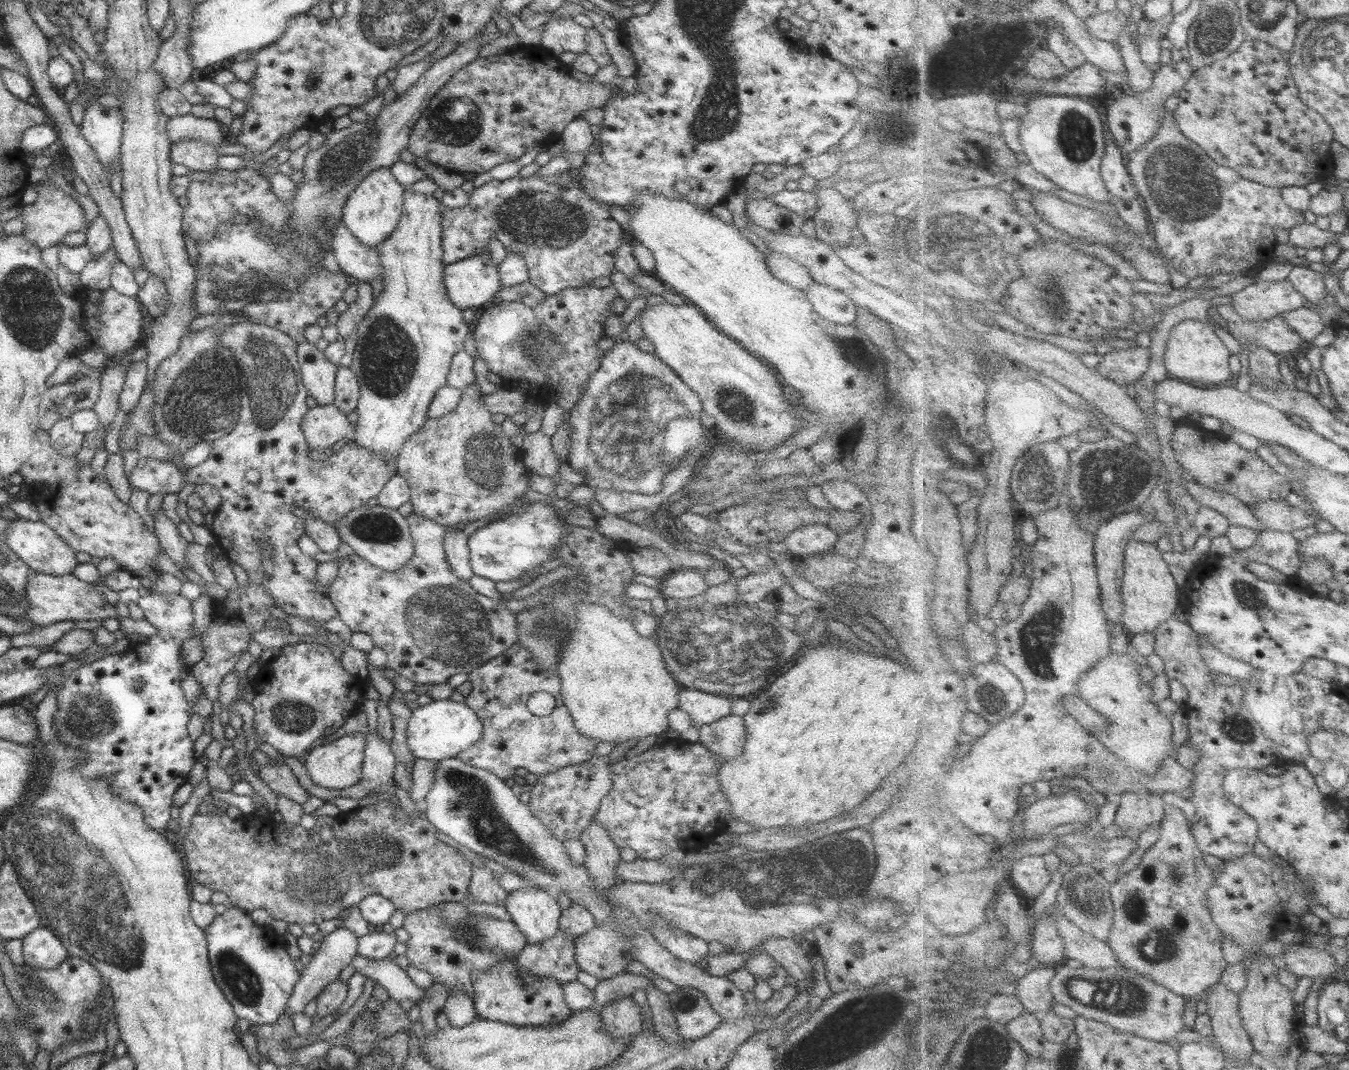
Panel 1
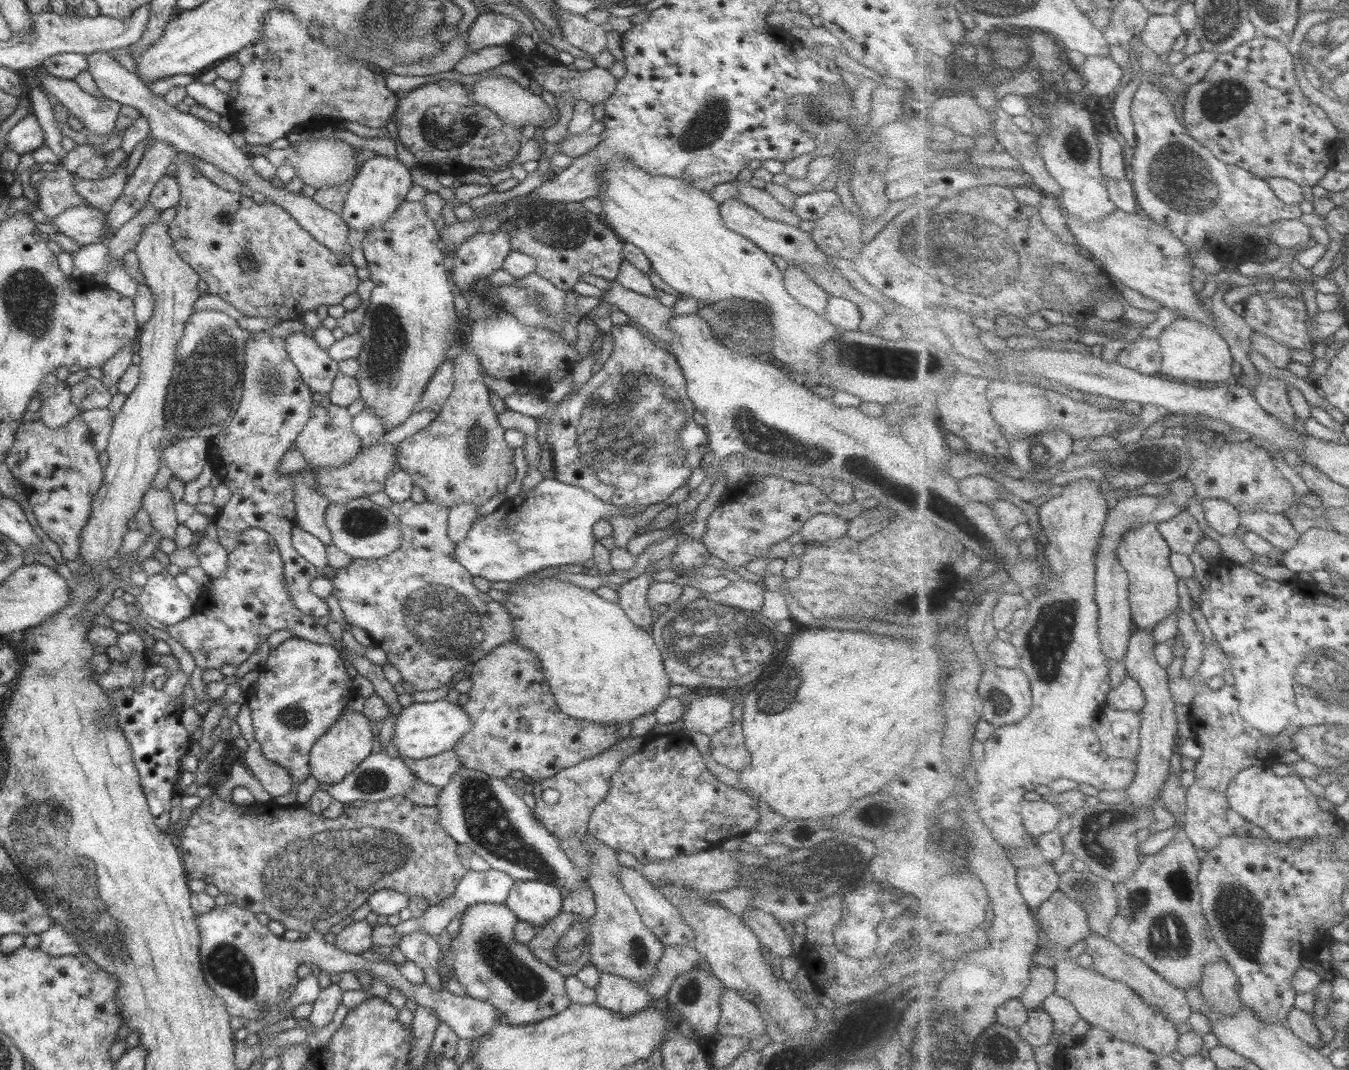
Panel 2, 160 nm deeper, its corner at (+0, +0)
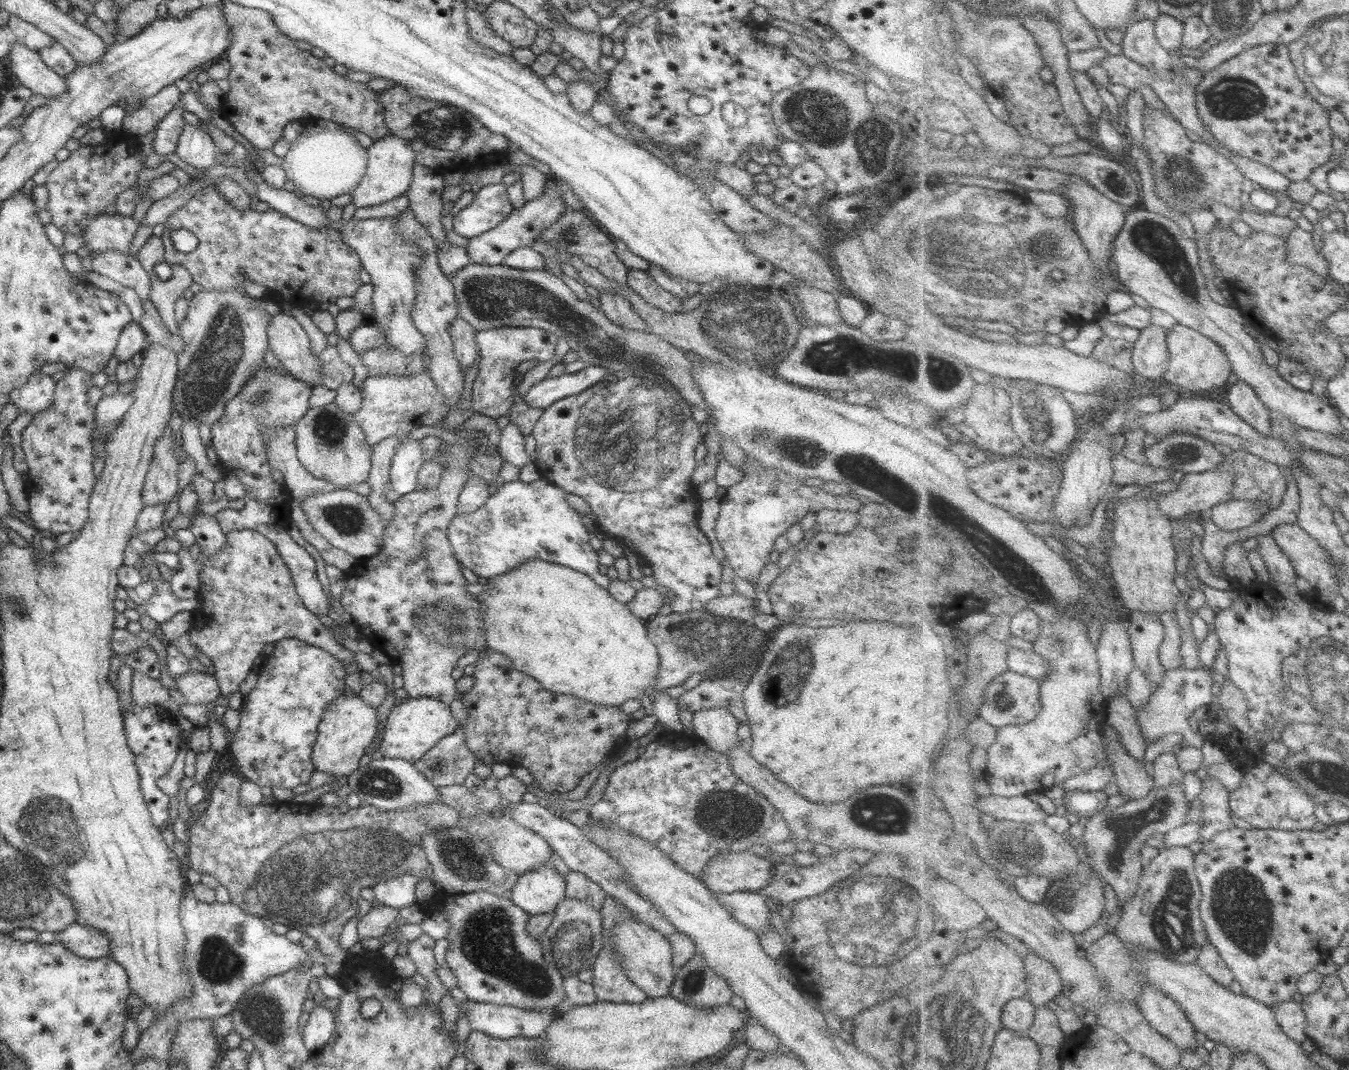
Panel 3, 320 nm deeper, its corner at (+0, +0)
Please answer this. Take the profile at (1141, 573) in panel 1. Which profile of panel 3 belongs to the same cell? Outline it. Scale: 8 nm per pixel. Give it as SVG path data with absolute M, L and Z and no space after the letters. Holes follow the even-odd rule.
M1157 496L1147 500L1124 498L1116 503L1114 546L1111 550L1109 577L1115 585L1114 592L1133 611L1147 615L1160 615L1176 610L1182 598L1182 590L1176 584L1180 575L1177 568L1178 556L1174 548L1174 521L1160 508Z

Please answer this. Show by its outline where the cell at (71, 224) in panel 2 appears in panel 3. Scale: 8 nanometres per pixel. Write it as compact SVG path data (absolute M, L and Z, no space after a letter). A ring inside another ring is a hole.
M100 215L93 218L87 225L82 237L87 242L86 249L98 252L118 250L132 255L132 241L138 232L139 222L131 216Z

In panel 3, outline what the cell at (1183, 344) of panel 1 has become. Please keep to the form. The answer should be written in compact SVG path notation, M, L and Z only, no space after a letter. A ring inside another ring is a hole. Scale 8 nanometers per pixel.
M1178 322L1168 333L1171 352L1171 365L1164 378L1173 387L1186 394L1198 395L1203 391L1210 391L1216 386L1225 387L1234 373L1233 363L1229 353L1216 340L1206 336L1198 329L1190 328Z

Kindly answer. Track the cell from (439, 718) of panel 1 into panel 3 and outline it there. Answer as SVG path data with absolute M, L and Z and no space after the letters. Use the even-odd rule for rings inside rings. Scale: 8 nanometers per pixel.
M428 697L408 699L393 707L391 711L378 748L386 758L418 762L441 738L452 734L460 726L453 718L448 705Z

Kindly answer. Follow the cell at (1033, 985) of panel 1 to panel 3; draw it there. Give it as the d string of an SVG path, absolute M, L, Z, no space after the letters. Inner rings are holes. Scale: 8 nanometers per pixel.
M1031 951L1026 957L1026 964L1030 976L1028 998L1037 1007L1043 1007L1052 1000L1056 1001L1060 994L1064 994L1065 981L1051 960Z

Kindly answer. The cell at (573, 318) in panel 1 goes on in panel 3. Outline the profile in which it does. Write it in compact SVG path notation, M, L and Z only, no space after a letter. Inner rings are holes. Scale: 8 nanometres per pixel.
M506 326L494 329L482 329L476 333L476 344L482 359L478 365L478 376L473 382L472 408L484 416L500 418L510 416L514 402L513 392L516 383L511 373L514 368L526 360L539 360L541 363L554 356L557 336L551 332L534 327Z

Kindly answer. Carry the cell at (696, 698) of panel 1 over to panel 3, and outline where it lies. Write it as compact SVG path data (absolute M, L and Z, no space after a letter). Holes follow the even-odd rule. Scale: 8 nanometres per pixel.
M706 708L693 716L693 734L717 754L729 754L731 748L745 744L738 736L738 720L725 708Z

